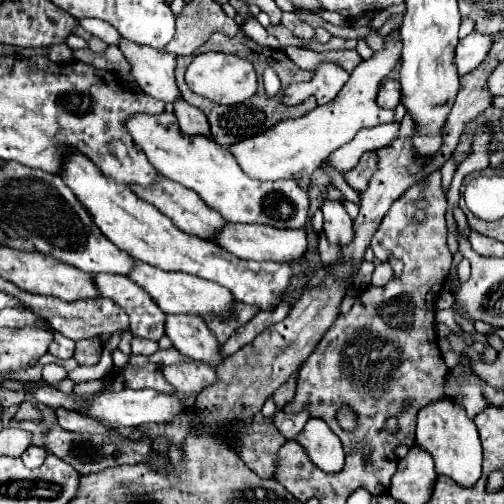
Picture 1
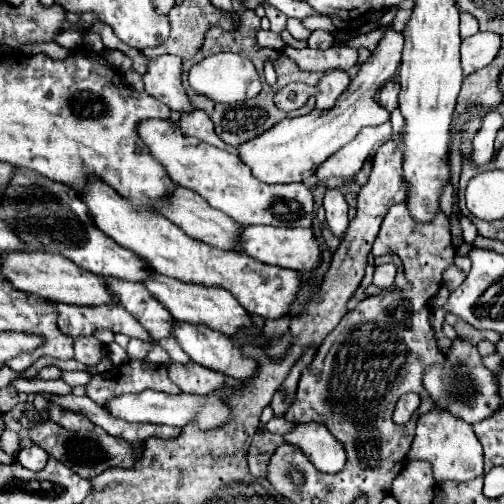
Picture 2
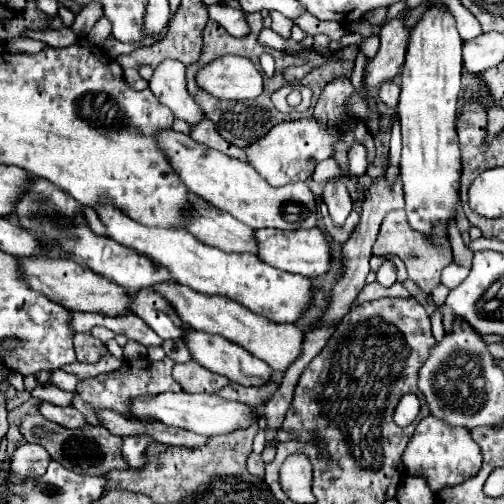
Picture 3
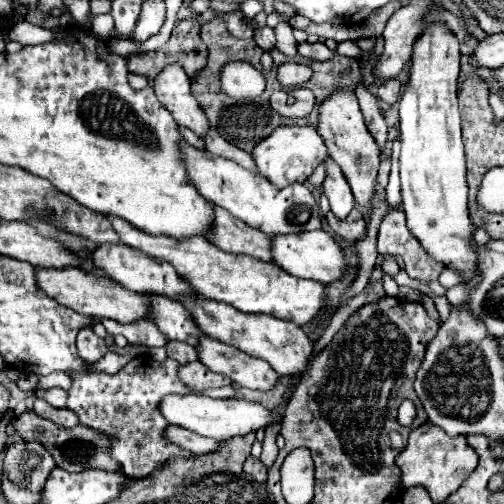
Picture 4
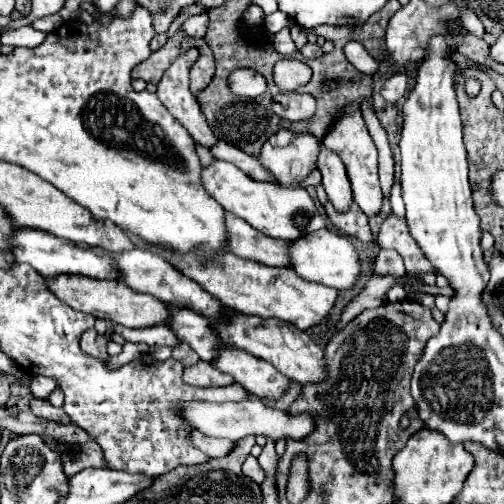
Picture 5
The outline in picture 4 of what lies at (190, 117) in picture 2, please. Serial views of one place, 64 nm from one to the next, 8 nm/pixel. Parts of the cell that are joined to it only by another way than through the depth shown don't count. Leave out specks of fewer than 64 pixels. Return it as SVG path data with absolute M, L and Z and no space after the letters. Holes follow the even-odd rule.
M208 128L208 132L202 136L202 140L204 140L206 148L208 148L212 154L230 158L230 160L238 162L240 166L244 166L244 168L248 168L248 170L256 170L256 168L254 168L254 160L252 160L252 156L250 156L248 152L244 152L244 150L232 146L230 142L226 142L214 128Z

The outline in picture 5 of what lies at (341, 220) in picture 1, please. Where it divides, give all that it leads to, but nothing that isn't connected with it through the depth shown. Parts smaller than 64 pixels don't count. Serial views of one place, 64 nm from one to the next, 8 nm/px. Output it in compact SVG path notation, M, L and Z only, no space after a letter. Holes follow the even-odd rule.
M322 146L322 152L318 156L318 170L322 172L322 186L332 202L332 206L338 212L346 212L352 206L352 192L350 192L350 180L346 176L344 164L334 152L328 152Z

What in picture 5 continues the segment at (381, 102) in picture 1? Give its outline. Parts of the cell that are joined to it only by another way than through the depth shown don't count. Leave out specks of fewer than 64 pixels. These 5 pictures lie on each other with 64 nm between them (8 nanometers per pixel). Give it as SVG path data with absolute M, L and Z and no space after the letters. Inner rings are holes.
M402 72L392 74L392 76L384 82L384 86L382 86L382 90L380 90L382 98L384 98L386 102L390 102L390 104L400 102L400 100L406 96L406 92L408 92L408 78L406 78L406 74L402 74Z

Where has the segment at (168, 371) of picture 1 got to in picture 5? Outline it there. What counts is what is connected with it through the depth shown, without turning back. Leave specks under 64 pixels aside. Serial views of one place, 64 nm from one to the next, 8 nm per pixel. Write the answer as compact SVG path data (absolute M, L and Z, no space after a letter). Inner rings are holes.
M200 360L194 366L186 366L184 368L184 382L190 386L200 386L200 388L208 388L208 386L230 386L234 380L228 374L222 374L220 370L212 368L212 364Z

